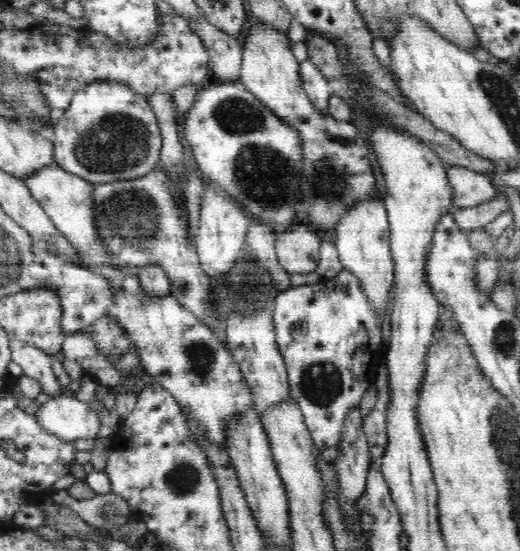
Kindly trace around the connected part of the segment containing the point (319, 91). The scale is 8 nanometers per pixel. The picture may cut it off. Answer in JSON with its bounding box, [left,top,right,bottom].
[299,58,332,117]

